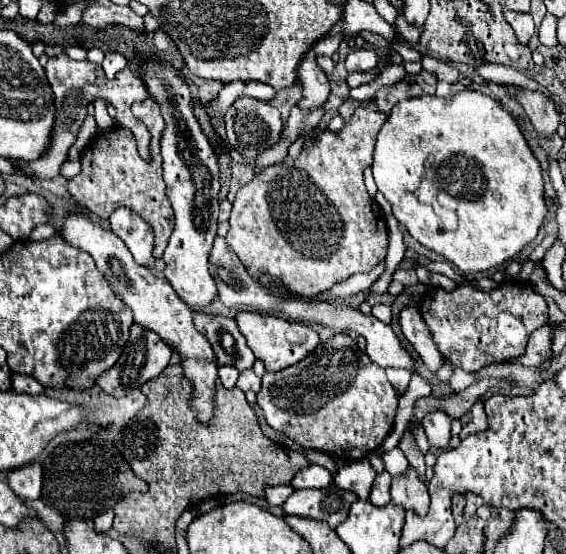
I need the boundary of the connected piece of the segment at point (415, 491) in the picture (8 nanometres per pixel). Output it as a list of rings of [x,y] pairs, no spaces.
[[[409,465],[409,469],[403,475],[393,477],[391,501],[405,509],[413,509],[415,513],[421,513],[421,515],[427,513],[429,509],[427,483],[419,477],[415,467]]]

